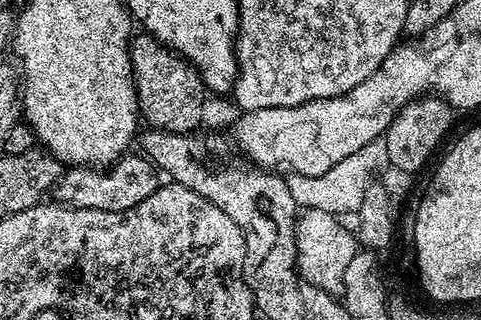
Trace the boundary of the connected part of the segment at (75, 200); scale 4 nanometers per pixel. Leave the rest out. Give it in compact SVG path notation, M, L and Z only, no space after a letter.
M129 152L107 168L73 166L65 169L54 187L55 201L74 208L98 208L102 212L122 212L134 208L134 204L142 204L146 196L159 188L162 178L147 158L136 154Z

